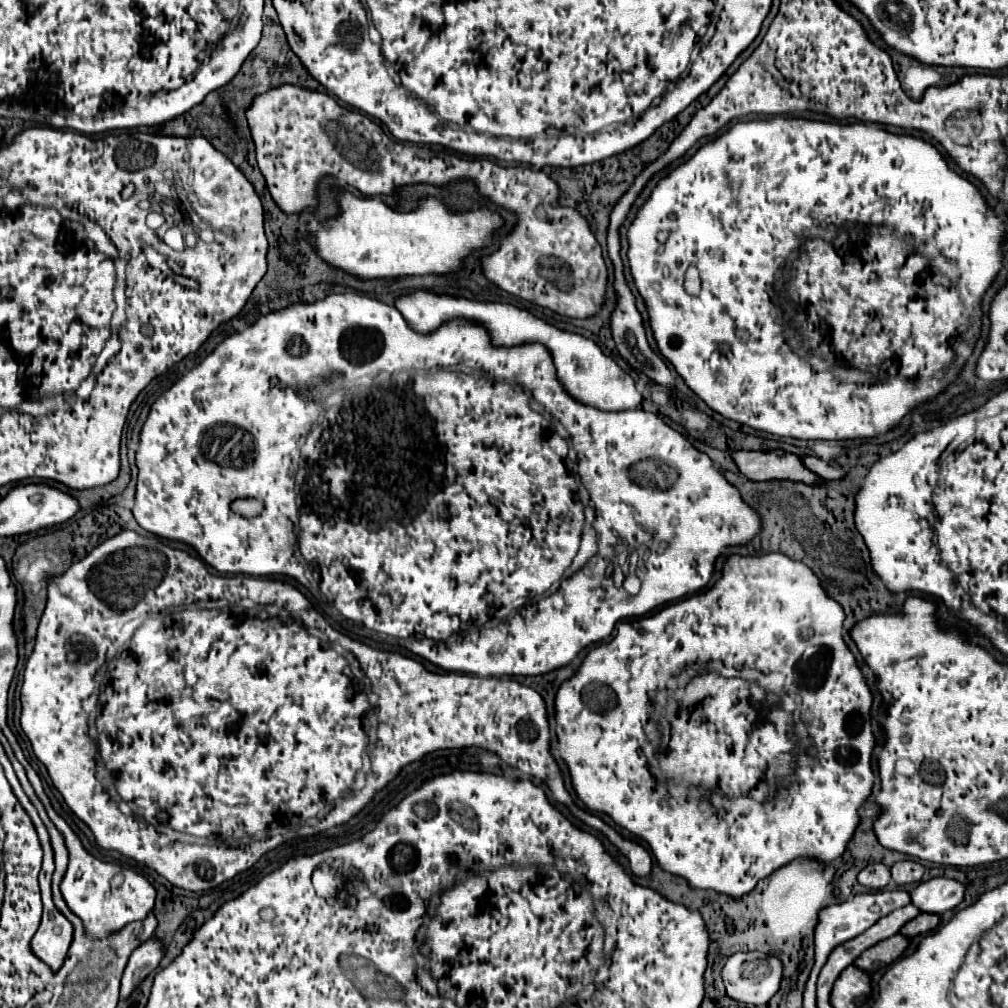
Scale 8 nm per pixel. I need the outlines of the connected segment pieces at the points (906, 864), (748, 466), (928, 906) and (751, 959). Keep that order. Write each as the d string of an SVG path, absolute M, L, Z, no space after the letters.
M899 861L891 867L891 873L893 873L893 881L897 885L911 885L911 883L917 883L921 881L923 877L923 865L917 863L917 861Z
M739 451L733 455L737 467L751 481L803 481L821 485L821 477L803 465L793 453L783 451Z
M935 877L917 885L911 891L911 903L927 913L945 913L955 909L965 899L965 885L949 879L949 877Z
M735 953L723 965L723 981L731 999L765 1005L781 985L783 963L771 953Z

